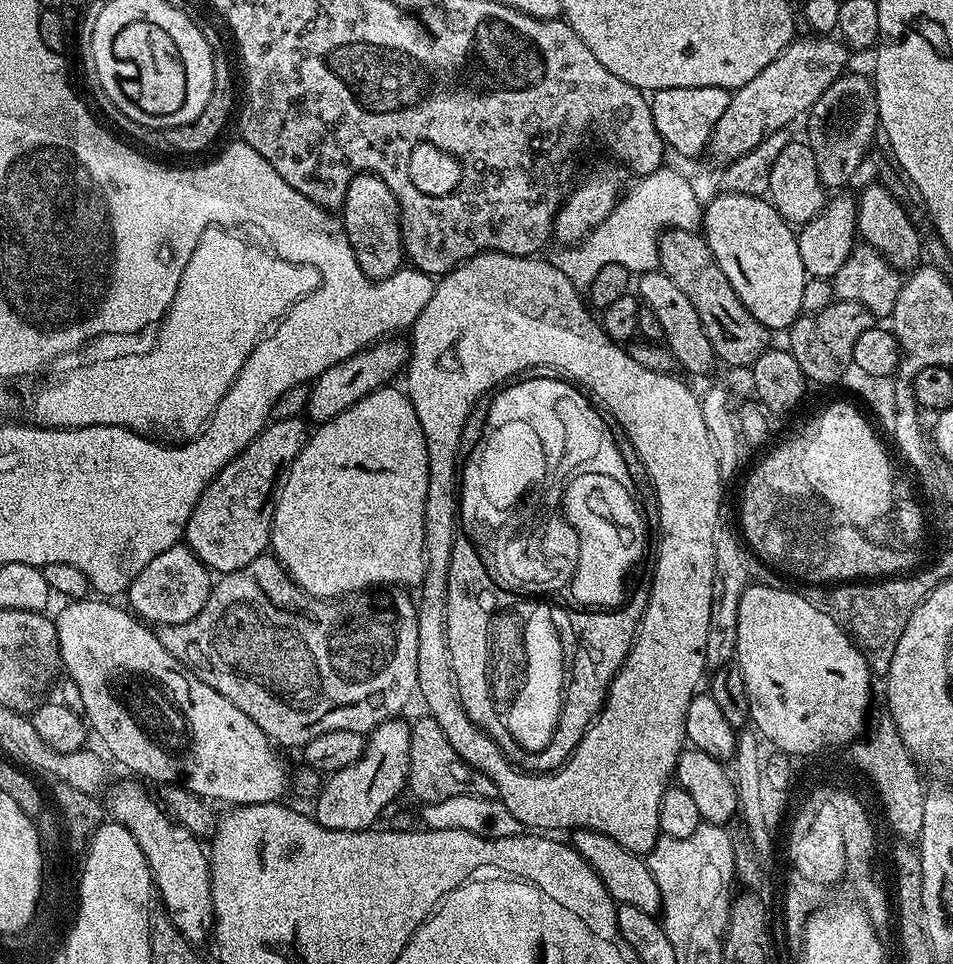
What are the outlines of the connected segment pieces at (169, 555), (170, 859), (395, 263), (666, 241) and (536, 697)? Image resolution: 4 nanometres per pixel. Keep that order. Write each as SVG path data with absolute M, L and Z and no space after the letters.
M179 544L158 554L138 574L127 590L126 599L133 613L151 625L180 625L201 612L213 583L211 569L186 544Z
M120 780L107 789L108 797L102 803L107 815L115 823L126 826L134 834L134 842L142 846L146 862L152 871L155 891L164 899L164 908L168 911L167 919L172 922L193 946L200 946L204 939L209 939L214 928L212 919L212 875L208 869L208 852L197 837L185 835L184 844L176 833L177 825L173 817L159 803L152 801L152 796L143 788L143 783L132 780Z
M360 172L352 179L344 195L342 219L348 241L351 242L354 254L358 258L358 266L362 266L362 270L371 280L384 280L390 274L397 272L405 263L406 253L401 232L400 204L396 201L396 195L382 182L380 177L373 176L371 172Z
M669 228L660 233L659 241L659 271L664 272L666 278L670 278L670 282L674 282L674 286L678 286L678 290L682 290L682 294L686 294L686 298L690 298L694 311L698 313L698 322L702 322L702 330L706 330L706 338L710 338L710 346L716 351L717 357L723 363L725 360L726 363L733 364L736 368L747 369L763 352L768 351L773 343L773 333L762 322L758 322L758 318L754 318L754 314L750 314L750 310L746 310L742 298L738 298L738 294L734 294L734 286L730 286L730 278L726 278L726 274L722 274L708 241L699 231L691 232L681 228Z
M532 616L528 623L528 684L516 706L506 715L506 725L513 743L526 752L540 752L550 742L554 727L560 717L563 691L566 687L566 660L564 664L565 646L556 644L552 624L548 624L548 616Z

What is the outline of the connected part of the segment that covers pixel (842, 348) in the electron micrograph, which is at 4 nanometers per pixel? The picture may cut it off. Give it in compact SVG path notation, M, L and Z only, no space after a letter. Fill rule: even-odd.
M836 300L826 310L797 316L790 335L792 356L802 366L805 377L816 384L836 384L852 364L854 345L866 330L875 327L876 317L861 303Z

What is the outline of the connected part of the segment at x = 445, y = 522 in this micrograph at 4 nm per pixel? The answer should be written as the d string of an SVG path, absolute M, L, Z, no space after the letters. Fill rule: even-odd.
M479 252L476 256L471 256L469 260L458 265L453 272L447 272L444 276L435 281L432 289L430 302L426 302L426 310L418 314L418 318L412 323L410 329L410 355L406 365L408 372L408 385L406 391L410 402L414 406L414 414L418 414L418 422L422 422L422 430L426 438L426 454L428 455L428 485L426 486L426 518L424 519L424 580L418 585L418 603L416 606L416 617L418 618L418 689L419 699L424 699L427 715L442 726L442 734L446 734L446 739L450 741L450 746L454 746L454 754L462 758L474 770L486 774L490 782L494 782L498 799L505 804L507 810L514 814L514 818L525 829L528 830L552 830L548 828L568 828L575 830L578 828L589 828L598 834L606 834L606 838L614 838L618 846L637 854L646 854L660 839L660 823L658 822L658 806L662 806L662 794L670 786L670 777L675 773L676 763L681 752L686 747L686 710L690 706L692 697L697 695L701 687L700 679L706 676L704 662L704 651L706 650L706 632L709 629L710 606L711 606L711 582L714 577L715 562L715 534L717 525L721 523L720 517L720 487L722 481L718 470L717 459L714 456L713 448L710 447L706 421L702 416L701 397L691 392L682 381L679 375L666 372L655 372L652 368L642 366L630 358L627 347L621 346L617 341L612 340L605 334L600 326L599 319L590 311L581 289L576 288L562 270L556 268L555 263L540 260L536 256L511 256L501 252ZM538 366L550 366L557 368L567 374L570 379L582 385L590 394L594 394L597 400L602 402L602 406L609 412L618 423L620 429L628 435L628 441L634 446L636 457L640 459L640 465L644 467L644 474L647 483L654 491L656 502L656 515L658 517L658 547L656 550L656 561L652 570L650 587L648 590L648 604L644 607L644 616L640 620L640 626L635 638L632 640L632 648L628 656L624 659L624 665L618 670L618 674L613 678L612 685L608 687L608 696L604 700L604 709L598 713L592 725L586 730L582 742L572 751L572 757L557 768L555 772L521 772L511 761L500 751L495 741L487 735L474 721L468 716L466 710L460 704L459 690L456 688L455 676L451 670L451 659L447 650L447 634L444 628L444 608L447 598L447 574L450 566L453 541L458 536L458 461L460 458L460 439L462 430L472 413L472 407L497 384L503 384L514 374L518 374L527 368L537 368Z

